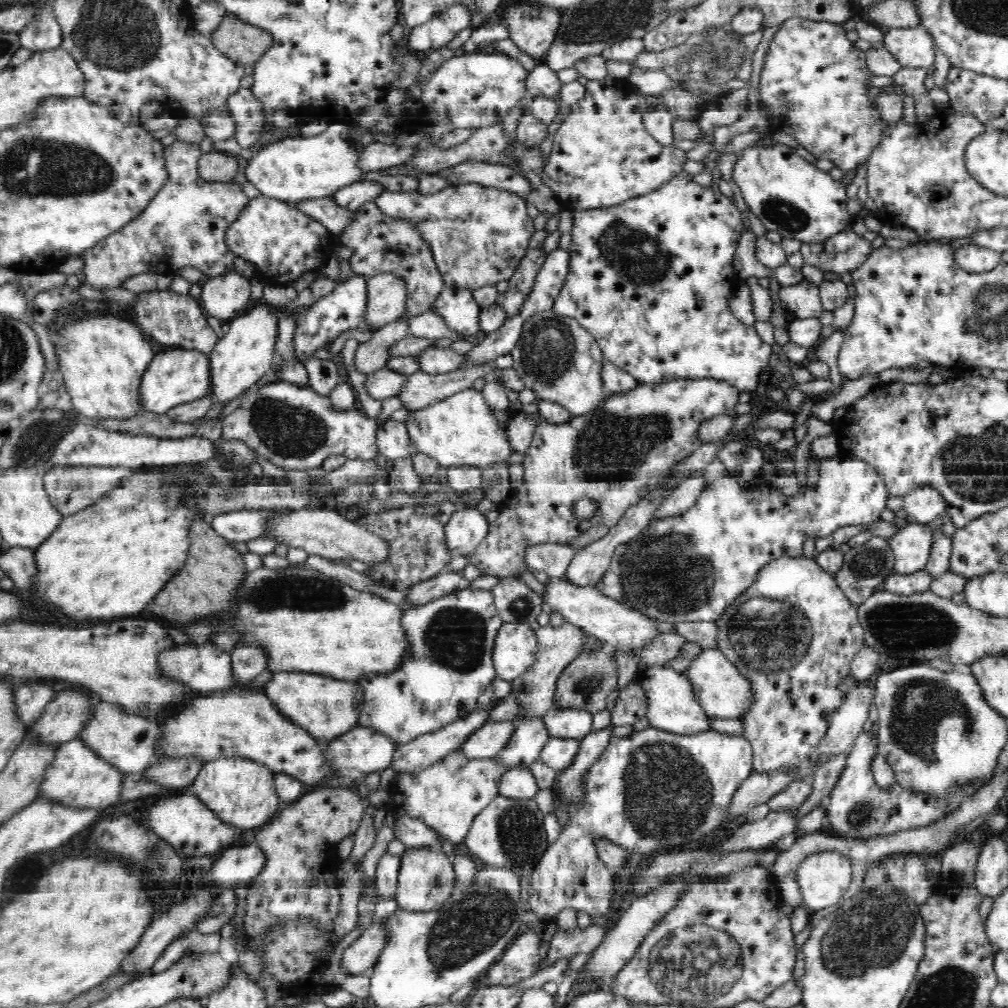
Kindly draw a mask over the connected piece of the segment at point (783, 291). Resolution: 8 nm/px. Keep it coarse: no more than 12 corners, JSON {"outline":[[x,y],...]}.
{"outline":[[780,285],[778,300],[796,319],[819,318],[818,287]]}

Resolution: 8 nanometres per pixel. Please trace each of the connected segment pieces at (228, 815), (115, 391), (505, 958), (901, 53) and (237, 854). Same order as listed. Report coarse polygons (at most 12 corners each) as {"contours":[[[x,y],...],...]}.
{"contours":[[[245,757],[199,768],[189,792],[227,824],[278,815],[274,774]],[[90,314],[56,332],[59,378],[89,421],[138,416],[155,353]],[[524,933],[486,972],[513,985],[539,970],[540,941]],[[920,24],[887,29],[883,46],[902,67],[930,70],[934,37]],[[257,845],[216,857],[207,879],[224,888],[247,885],[266,866]]]}

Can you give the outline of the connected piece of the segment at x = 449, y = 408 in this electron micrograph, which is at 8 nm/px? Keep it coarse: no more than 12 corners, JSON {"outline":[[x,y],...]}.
{"outline":[[462,390],[404,423],[440,467],[482,469],[514,450],[483,392]]}

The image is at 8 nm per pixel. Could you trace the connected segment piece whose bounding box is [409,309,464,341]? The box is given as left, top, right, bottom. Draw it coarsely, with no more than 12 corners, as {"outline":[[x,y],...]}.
{"outline":[[435,309],[409,319],[410,337],[458,341]]}

